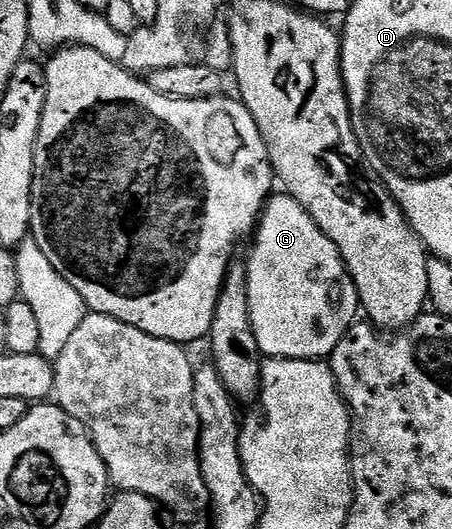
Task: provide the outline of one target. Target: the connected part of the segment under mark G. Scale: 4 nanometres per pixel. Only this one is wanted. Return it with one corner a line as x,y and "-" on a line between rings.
287,193
269,198
258,220
255,239
252,256
246,259
248,308
261,356
327,360
362,311
358,289
354,289
334,241

